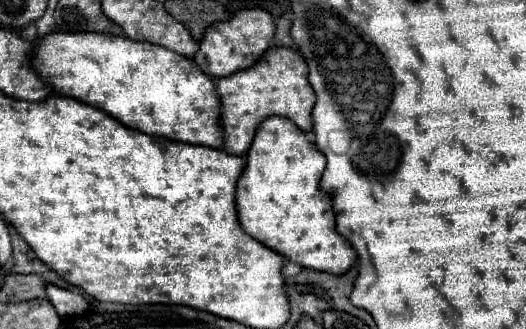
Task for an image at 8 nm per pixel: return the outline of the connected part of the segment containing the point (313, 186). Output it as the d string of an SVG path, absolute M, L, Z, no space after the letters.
M269 116L259 124L245 154L235 206L241 228L267 248L299 266L343 274L353 266L357 254L335 230L331 198L319 190L323 170L325 156L315 144L291 120Z

